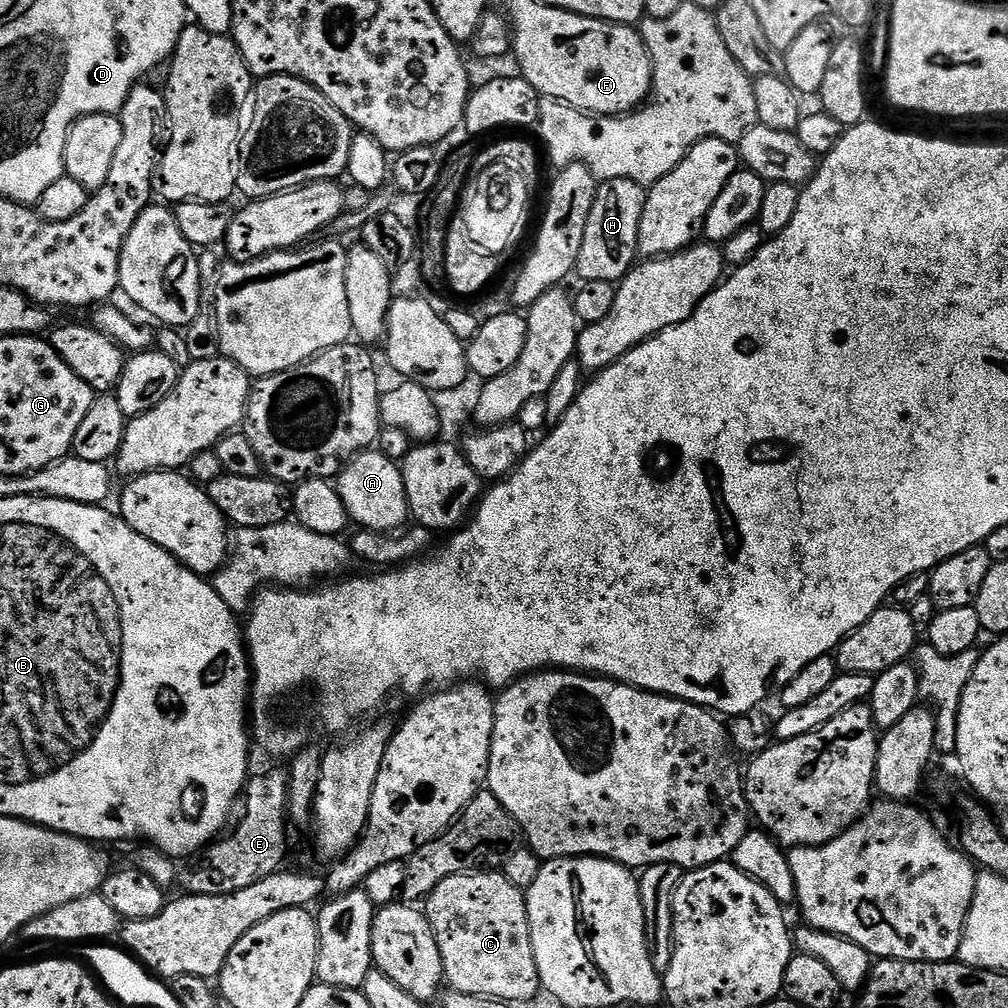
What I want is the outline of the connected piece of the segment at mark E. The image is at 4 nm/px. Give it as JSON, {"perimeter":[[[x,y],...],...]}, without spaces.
{"perimeter":[[[287,771],[272,772],[269,776],[253,775],[244,786],[242,808],[244,813],[240,821],[223,838],[217,838],[199,854],[193,855],[188,864],[179,869],[178,884],[185,893],[193,896],[217,896],[218,894],[234,894],[238,890],[246,890],[254,886],[254,882],[262,882],[270,874],[281,871],[285,867],[284,859],[288,856],[288,774]]]}

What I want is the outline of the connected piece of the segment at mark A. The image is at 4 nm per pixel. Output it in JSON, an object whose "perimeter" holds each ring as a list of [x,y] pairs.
{"perimeter":[[[369,450],[348,461],[338,477],[338,491],[349,517],[355,523],[357,520],[361,529],[394,532],[403,529],[404,519],[409,519],[408,499],[400,464],[386,458],[381,452]]]}

